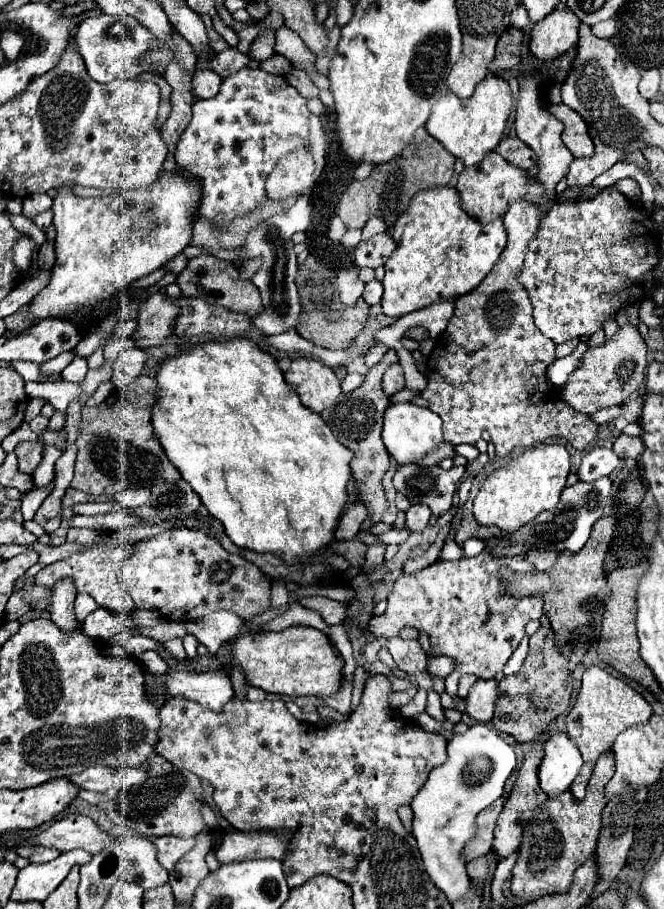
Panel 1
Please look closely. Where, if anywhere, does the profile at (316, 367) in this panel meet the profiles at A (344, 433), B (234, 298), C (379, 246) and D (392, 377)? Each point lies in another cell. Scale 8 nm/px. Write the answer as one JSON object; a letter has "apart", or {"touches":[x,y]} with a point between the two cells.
{"A":{"touches":[333,404]},"B":"apart","C":"apart","D":"apart"}

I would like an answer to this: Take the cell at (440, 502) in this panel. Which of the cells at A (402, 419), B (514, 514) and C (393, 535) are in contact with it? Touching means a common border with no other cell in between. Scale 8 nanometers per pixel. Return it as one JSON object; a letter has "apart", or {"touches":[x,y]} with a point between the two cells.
{"A":{"touches":[407,464]},"B":"apart","C":"apart"}

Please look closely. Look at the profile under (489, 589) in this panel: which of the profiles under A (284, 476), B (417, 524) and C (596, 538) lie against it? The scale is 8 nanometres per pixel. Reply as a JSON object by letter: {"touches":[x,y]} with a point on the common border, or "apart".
{"A":"apart","B":"apart","C":{"touches":[540,571]}}

